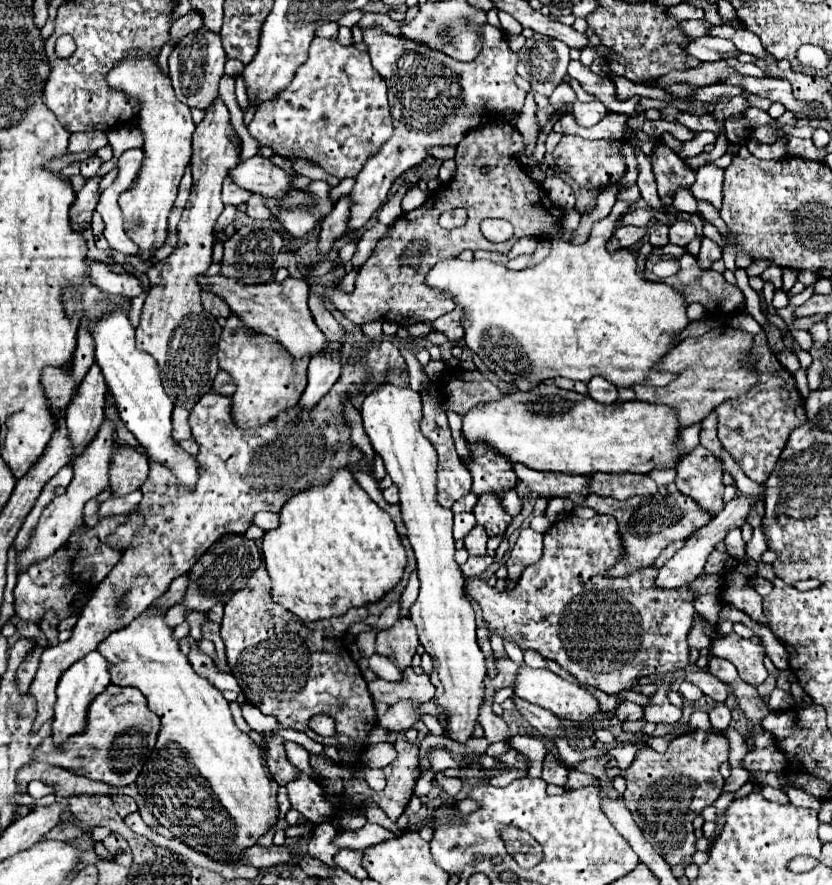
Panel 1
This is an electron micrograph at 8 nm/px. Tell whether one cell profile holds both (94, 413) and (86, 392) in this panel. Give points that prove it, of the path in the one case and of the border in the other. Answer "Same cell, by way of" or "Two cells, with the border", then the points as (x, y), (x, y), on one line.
Same cell, by way of (92, 404)

